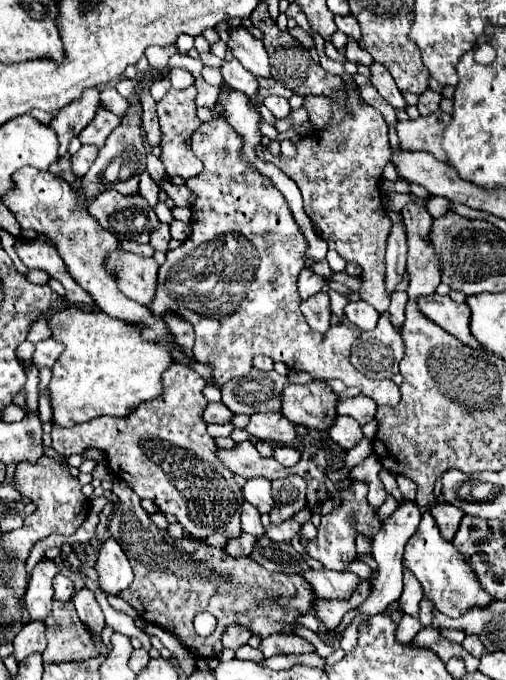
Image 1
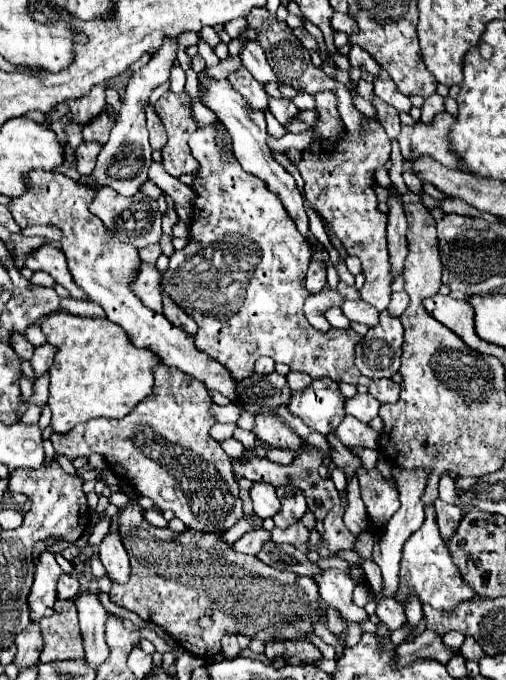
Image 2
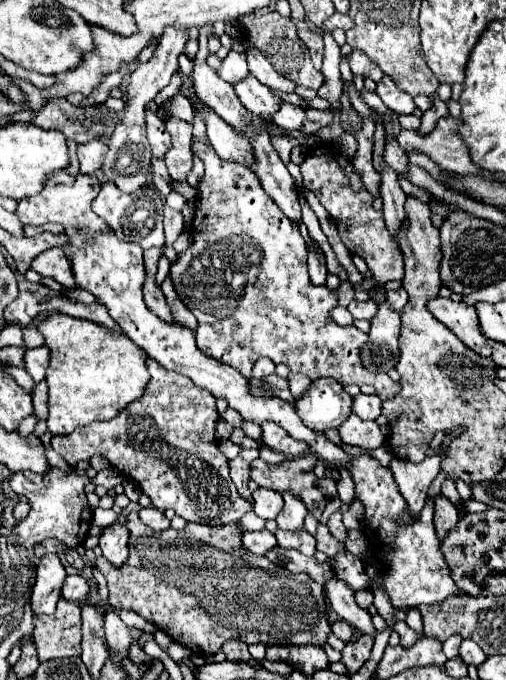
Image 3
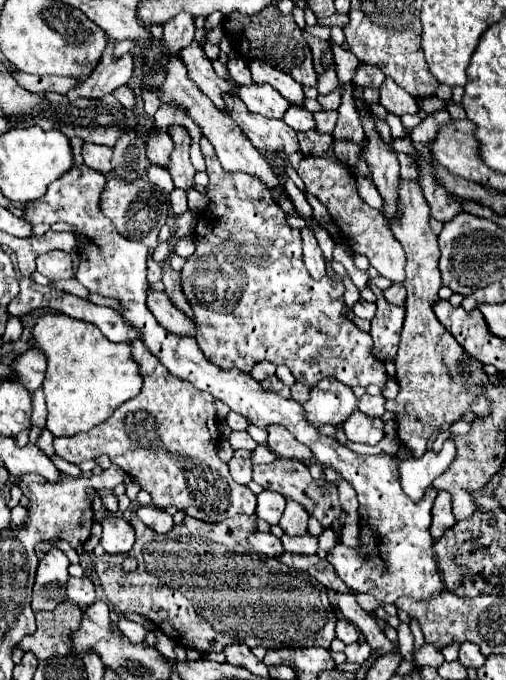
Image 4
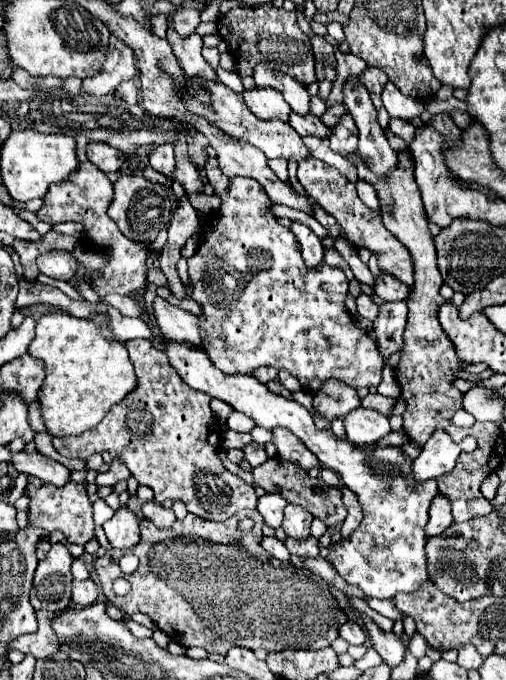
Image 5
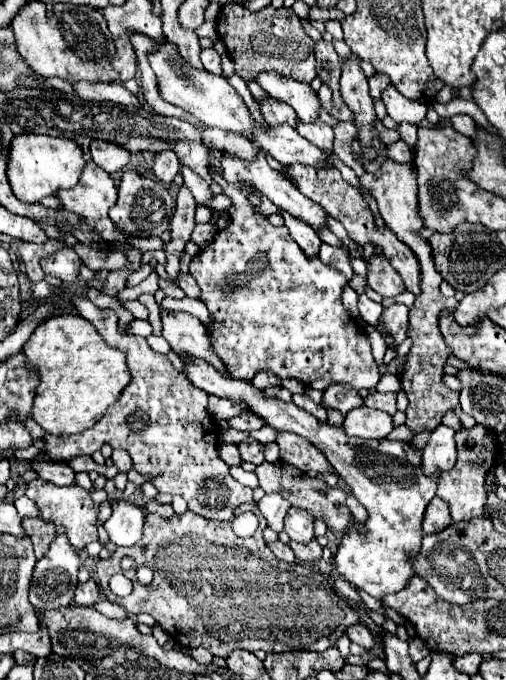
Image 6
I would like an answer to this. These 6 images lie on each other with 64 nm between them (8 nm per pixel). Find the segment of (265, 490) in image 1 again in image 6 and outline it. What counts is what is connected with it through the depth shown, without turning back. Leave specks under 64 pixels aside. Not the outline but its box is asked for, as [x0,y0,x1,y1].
[258,494,290,532]

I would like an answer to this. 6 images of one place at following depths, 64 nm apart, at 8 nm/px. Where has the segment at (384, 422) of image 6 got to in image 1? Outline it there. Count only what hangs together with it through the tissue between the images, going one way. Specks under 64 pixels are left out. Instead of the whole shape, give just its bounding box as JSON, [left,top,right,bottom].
[328,416,364,450]

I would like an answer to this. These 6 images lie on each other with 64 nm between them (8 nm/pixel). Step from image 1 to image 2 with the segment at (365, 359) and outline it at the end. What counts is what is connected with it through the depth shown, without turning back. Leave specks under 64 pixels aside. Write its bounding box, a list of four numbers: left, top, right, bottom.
[356,310,402,378]

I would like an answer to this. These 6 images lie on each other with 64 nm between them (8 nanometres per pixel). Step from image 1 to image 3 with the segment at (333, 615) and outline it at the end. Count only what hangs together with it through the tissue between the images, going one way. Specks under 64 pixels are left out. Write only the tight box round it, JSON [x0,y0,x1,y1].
[331,621,354,642]

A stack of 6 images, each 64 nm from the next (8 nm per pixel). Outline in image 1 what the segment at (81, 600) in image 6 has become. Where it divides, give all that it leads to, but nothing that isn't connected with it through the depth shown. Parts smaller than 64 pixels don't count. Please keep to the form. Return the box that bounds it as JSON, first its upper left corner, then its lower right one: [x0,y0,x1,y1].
[54,574,76,600]

